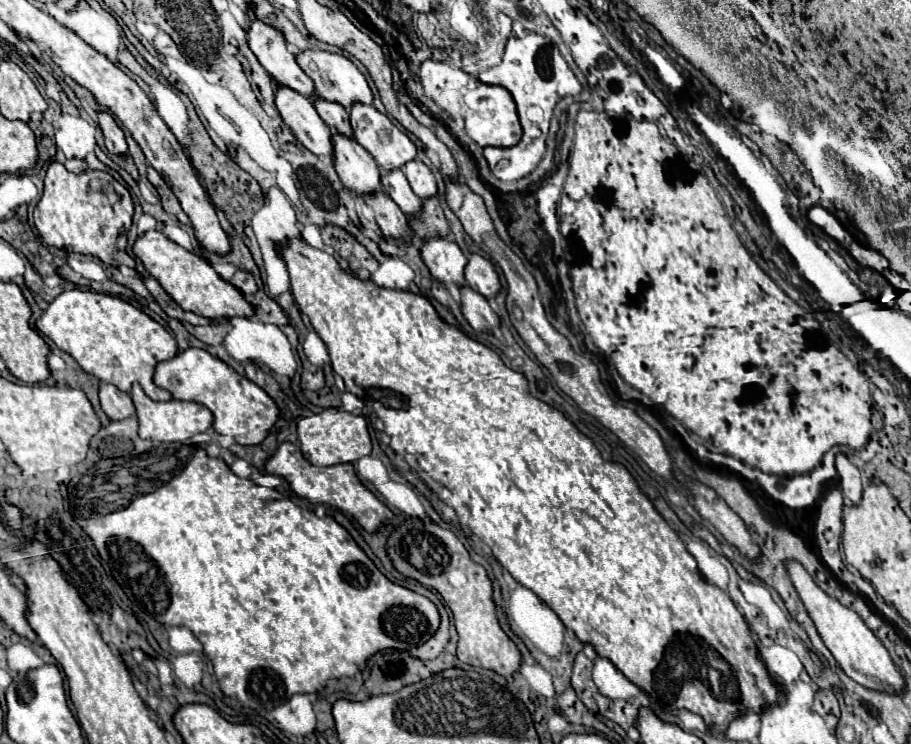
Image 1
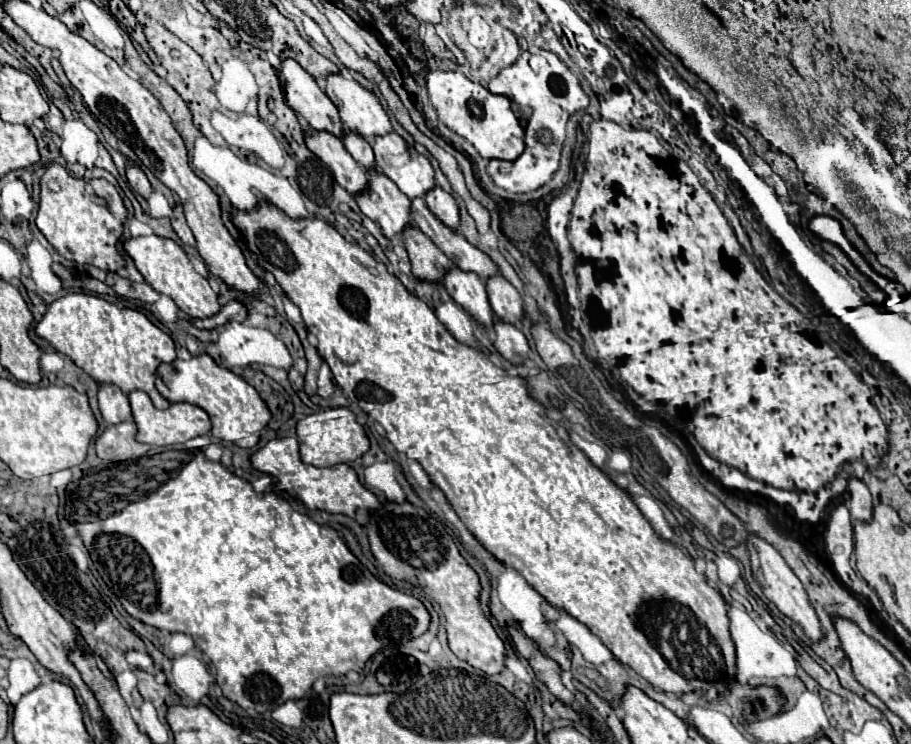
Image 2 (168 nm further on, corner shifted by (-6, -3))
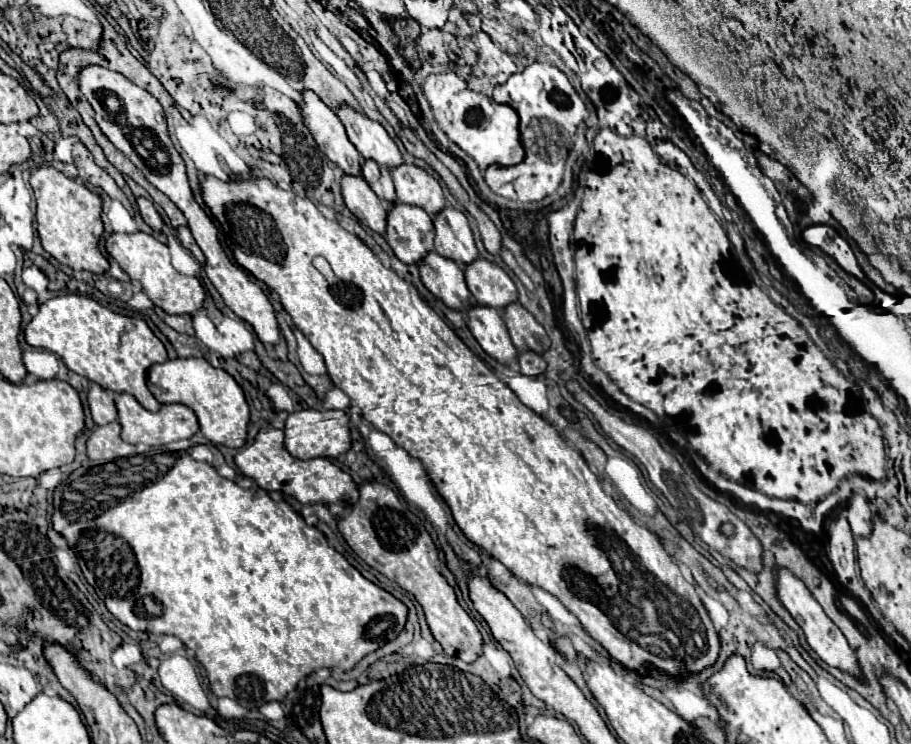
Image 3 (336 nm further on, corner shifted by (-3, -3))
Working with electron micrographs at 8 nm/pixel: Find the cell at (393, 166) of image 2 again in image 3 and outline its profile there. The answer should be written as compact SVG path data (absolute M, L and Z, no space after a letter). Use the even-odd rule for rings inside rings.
M399 164L391 168L391 178L399 202L415 204L427 210L429 216L435 216L443 206L447 206L439 182L427 170L415 164Z

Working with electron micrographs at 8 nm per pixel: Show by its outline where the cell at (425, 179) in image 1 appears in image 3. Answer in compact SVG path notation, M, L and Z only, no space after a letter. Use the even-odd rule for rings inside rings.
M445 206L443 210L439 210L439 214L433 216L433 224L437 254L455 260L459 266L473 262L479 256L463 212Z

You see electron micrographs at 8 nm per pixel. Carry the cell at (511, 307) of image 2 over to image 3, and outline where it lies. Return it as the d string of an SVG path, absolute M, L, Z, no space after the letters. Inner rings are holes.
M511 302L503 306L501 318L517 350L533 350L541 354L549 348L549 338L545 334L545 328L519 302Z

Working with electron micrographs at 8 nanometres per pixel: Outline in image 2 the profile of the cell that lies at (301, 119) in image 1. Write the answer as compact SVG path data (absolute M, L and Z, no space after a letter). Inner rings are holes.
M314 132L306 134L306 144L326 166L330 166L336 182L344 190L348 190L348 194L356 196L368 190L366 170L362 170L362 166L354 162L354 158L338 138L328 132Z

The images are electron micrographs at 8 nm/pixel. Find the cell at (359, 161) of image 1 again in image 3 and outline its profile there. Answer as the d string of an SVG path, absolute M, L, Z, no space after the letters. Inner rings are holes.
M403 202L387 206L385 240L401 262L417 264L423 254L433 250L433 236L433 220L423 208Z

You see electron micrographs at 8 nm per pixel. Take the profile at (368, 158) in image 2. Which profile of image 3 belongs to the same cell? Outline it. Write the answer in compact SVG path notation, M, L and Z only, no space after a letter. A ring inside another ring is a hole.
M363 158L361 162L361 174L363 178L369 182L369 186L373 188L373 192L385 200L385 202L395 202L395 188L393 188L393 180L391 174L385 166L379 166L375 160L371 158Z

